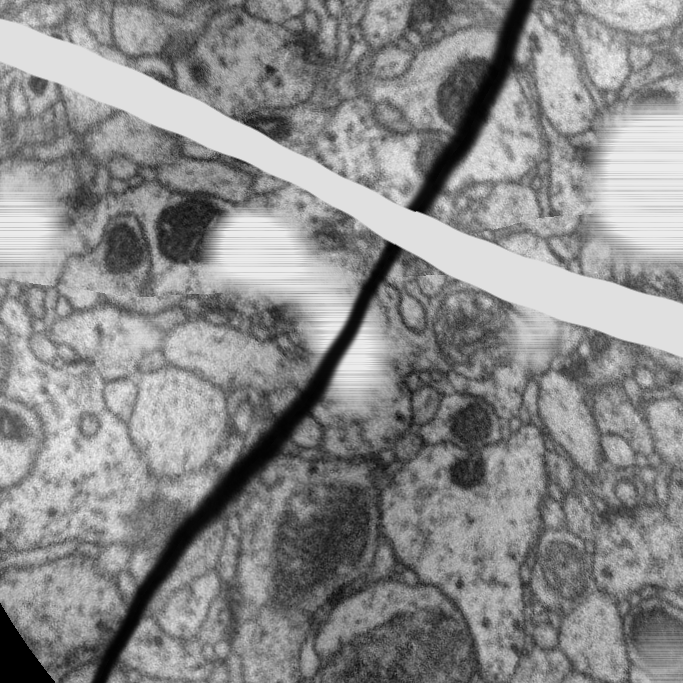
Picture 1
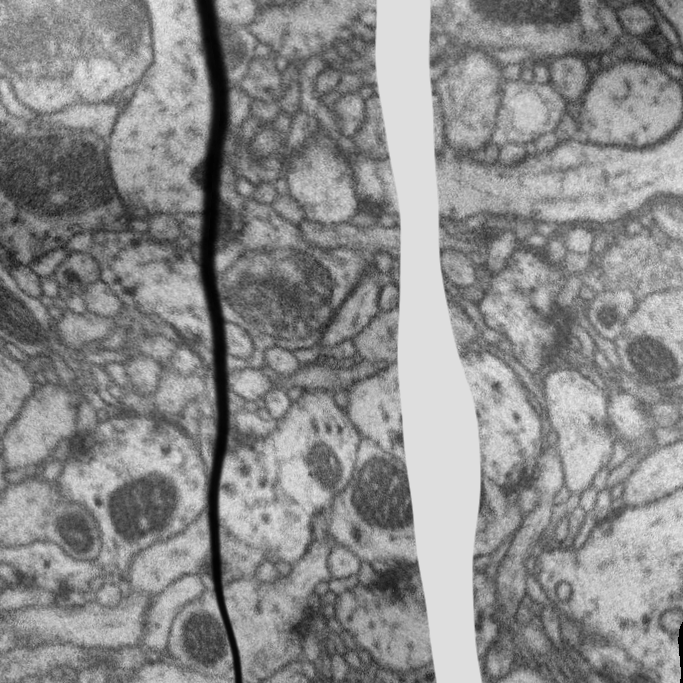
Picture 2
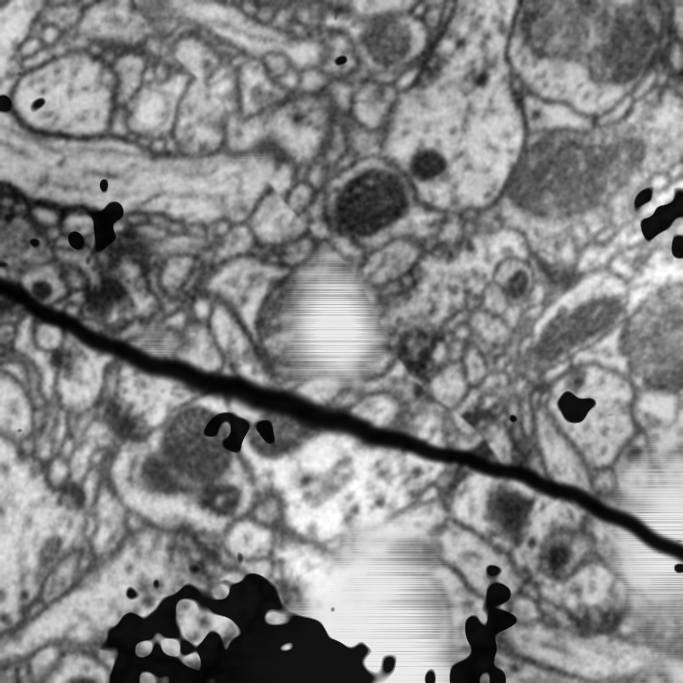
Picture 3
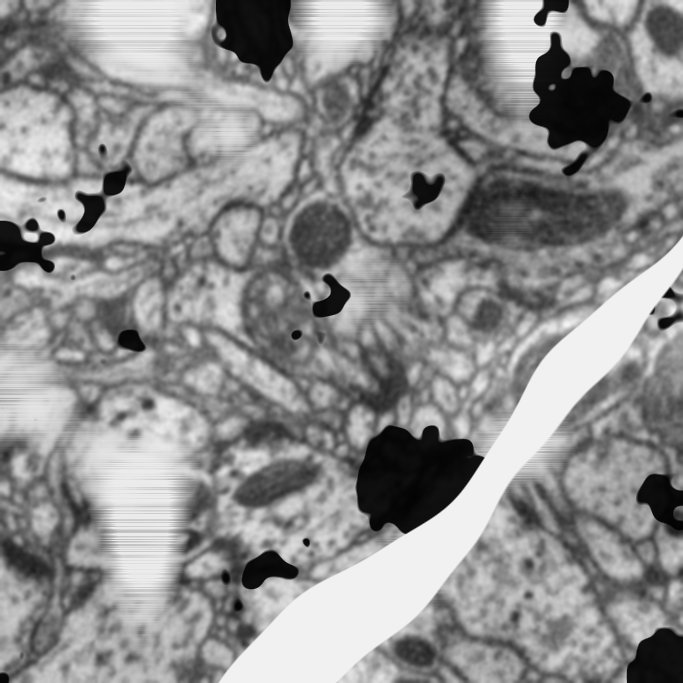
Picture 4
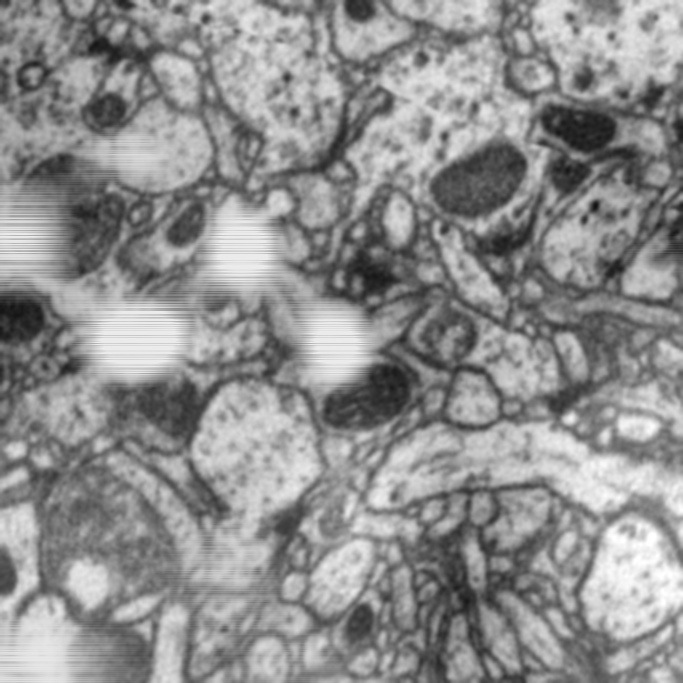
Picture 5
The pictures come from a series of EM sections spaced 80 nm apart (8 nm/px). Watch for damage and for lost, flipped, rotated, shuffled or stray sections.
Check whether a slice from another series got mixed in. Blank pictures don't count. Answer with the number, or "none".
none

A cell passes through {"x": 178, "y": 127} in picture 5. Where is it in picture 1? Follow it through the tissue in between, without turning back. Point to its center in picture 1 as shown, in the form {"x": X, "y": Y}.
{"x": 178, "y": 422}

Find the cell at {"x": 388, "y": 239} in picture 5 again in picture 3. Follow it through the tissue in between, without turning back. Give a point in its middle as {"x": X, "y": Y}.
{"x": 374, "y": 416}

